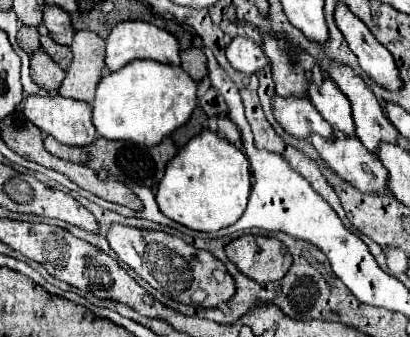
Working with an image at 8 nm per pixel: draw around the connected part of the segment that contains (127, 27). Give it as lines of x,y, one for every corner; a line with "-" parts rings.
125,21
113,27
111,35
107,37
107,55
105,55
105,65
109,71
117,71
121,67
125,67
127,63
135,61
135,59
153,59
159,63
167,63
167,65
179,65
179,41
167,33
165,29
159,29
151,23
143,23
143,21

